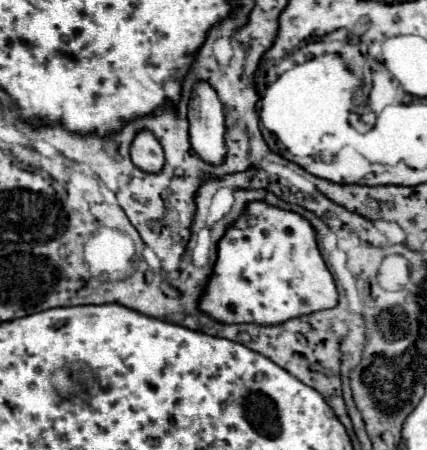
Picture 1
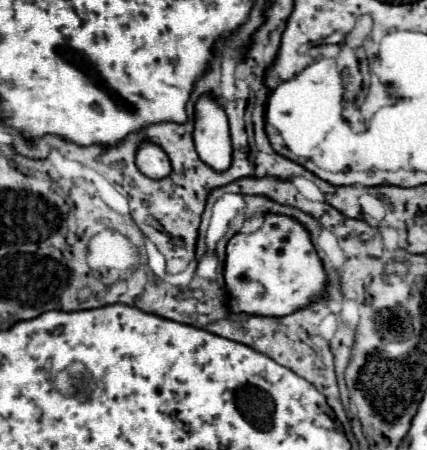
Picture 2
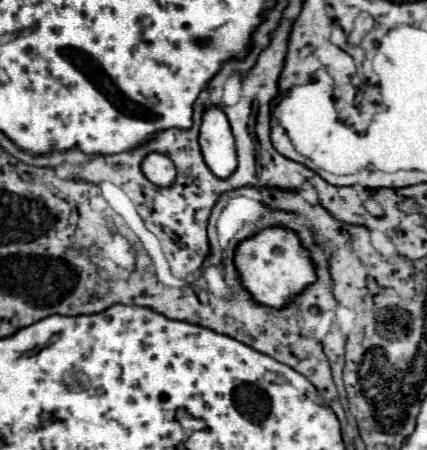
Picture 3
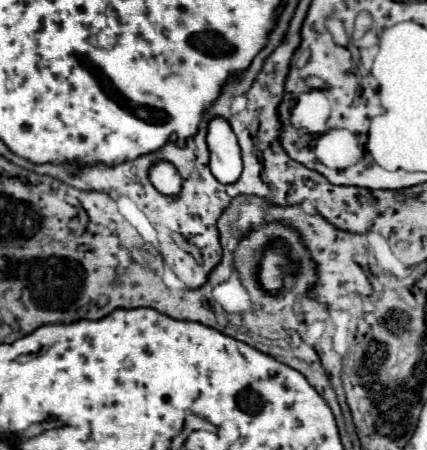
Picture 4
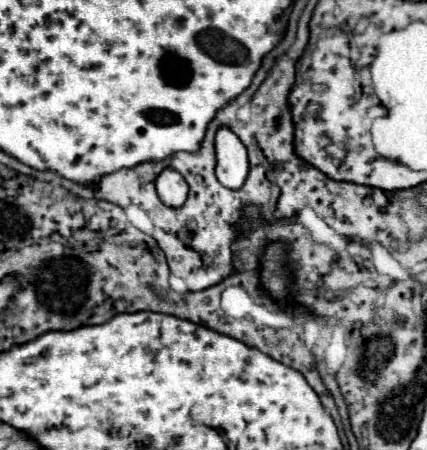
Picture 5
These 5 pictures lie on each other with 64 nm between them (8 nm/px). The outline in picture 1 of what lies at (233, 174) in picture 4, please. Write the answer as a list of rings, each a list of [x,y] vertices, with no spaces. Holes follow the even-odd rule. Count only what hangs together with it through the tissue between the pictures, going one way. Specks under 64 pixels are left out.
[[[206,82],[196,84],[194,92],[188,104],[190,144],[206,164],[222,164],[226,160],[224,106]]]

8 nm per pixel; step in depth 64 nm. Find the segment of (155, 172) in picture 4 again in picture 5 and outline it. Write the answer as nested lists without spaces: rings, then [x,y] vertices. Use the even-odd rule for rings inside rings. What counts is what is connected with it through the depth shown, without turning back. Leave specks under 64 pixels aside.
[[[164,170],[156,180],[156,190],[160,200],[170,208],[184,206],[184,200],[188,198],[188,184],[176,170]]]

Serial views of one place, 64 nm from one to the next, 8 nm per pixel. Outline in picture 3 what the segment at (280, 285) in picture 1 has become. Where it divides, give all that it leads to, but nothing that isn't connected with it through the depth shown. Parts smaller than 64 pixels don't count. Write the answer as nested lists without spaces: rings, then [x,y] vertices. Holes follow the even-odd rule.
[[[266,228],[254,238],[240,242],[236,248],[236,266],[246,290],[254,296],[254,300],[276,308],[282,308],[292,300],[294,294],[300,294],[316,280],[310,254],[302,248],[298,236],[286,228]]]

